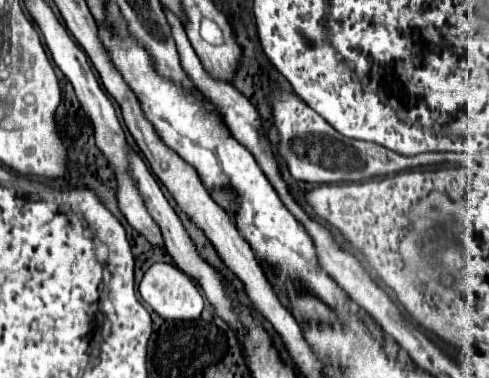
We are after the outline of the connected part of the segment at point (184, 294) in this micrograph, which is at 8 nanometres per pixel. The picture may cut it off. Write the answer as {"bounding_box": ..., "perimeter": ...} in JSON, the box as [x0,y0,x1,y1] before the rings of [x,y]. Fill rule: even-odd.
{"bounding_box":[139,262,203,320],"perimeter":[[[157,262],[153,264],[141,278],[139,284],[141,298],[161,316],[161,318],[171,318],[171,320],[195,320],[199,318],[203,310],[203,298],[193,284],[193,280],[183,274],[177,266],[167,264],[167,262]]]}

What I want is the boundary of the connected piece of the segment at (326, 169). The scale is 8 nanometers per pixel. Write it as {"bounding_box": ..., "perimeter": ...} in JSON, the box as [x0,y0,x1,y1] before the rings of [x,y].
{"bounding_box":[269,90,459,184],"perimeter":[[[275,90],[269,96],[271,108],[273,108],[273,122],[281,134],[279,152],[295,180],[313,182],[313,184],[331,184],[331,182],[359,182],[369,180],[373,176],[387,176],[395,174],[407,168],[417,166],[429,166],[429,164],[443,164],[453,162],[459,164],[459,154],[447,154],[447,152],[429,152],[419,156],[401,156],[393,150],[387,150],[379,144],[361,142],[347,138],[339,134],[325,118],[321,118],[315,110],[311,110],[299,96],[287,94],[283,90]]]}

